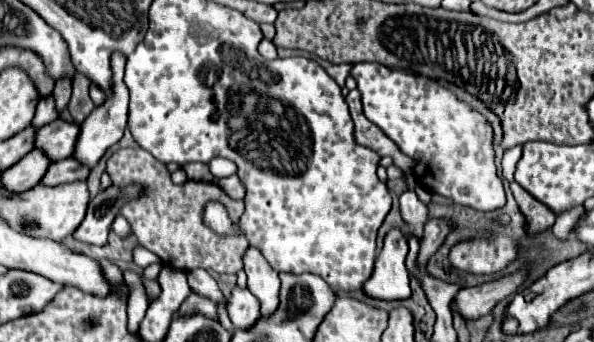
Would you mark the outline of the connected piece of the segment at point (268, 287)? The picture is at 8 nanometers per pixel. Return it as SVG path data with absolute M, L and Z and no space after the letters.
M248 248L244 256L244 270L248 274L248 290L260 302L260 314L268 318L278 308L280 278L278 278L278 272L258 252L260 250L256 248Z

